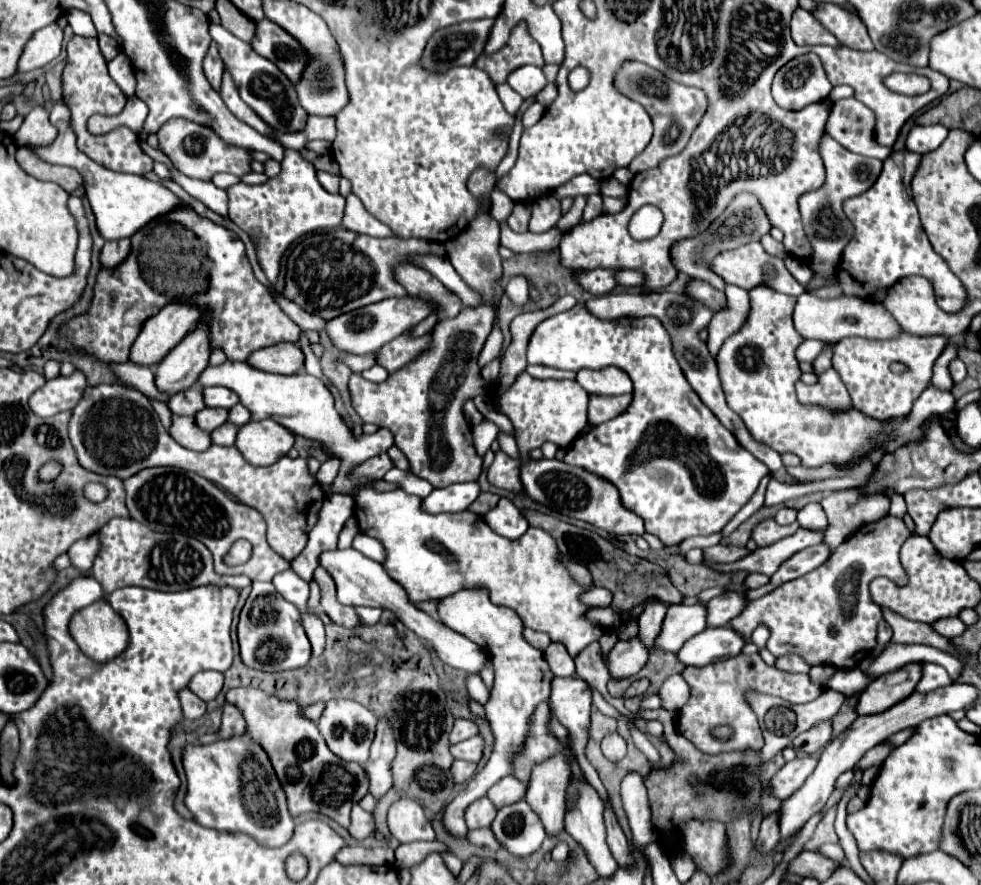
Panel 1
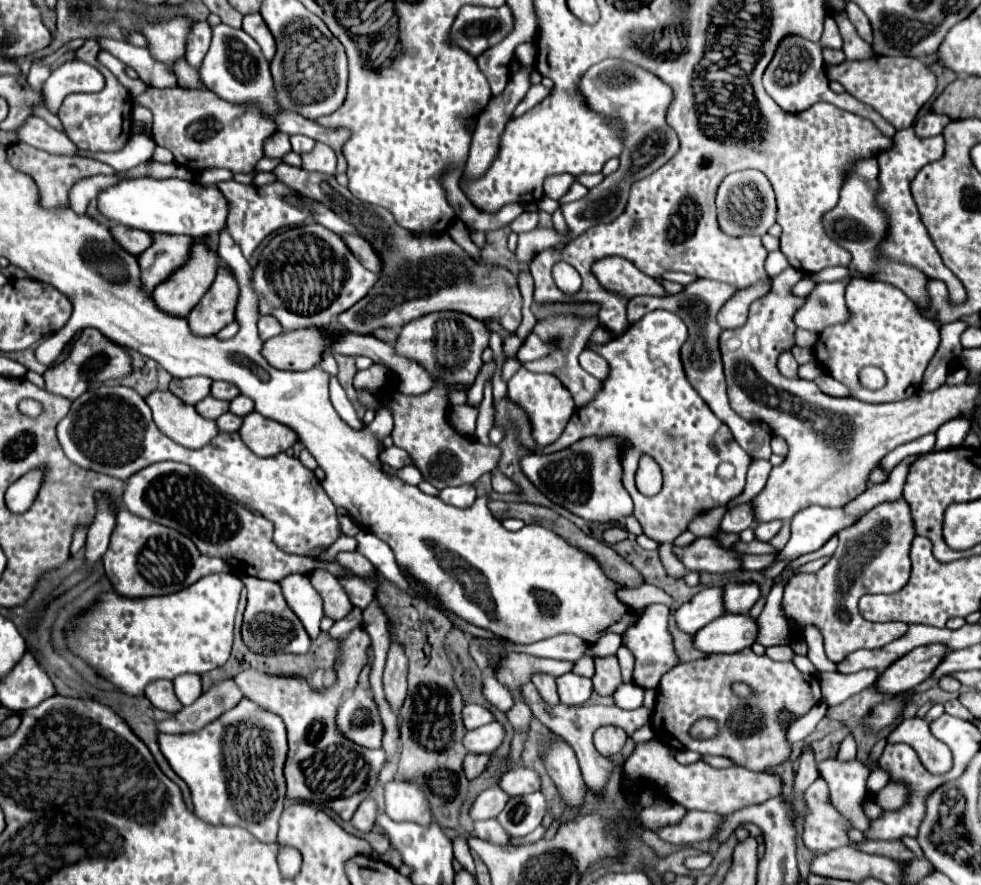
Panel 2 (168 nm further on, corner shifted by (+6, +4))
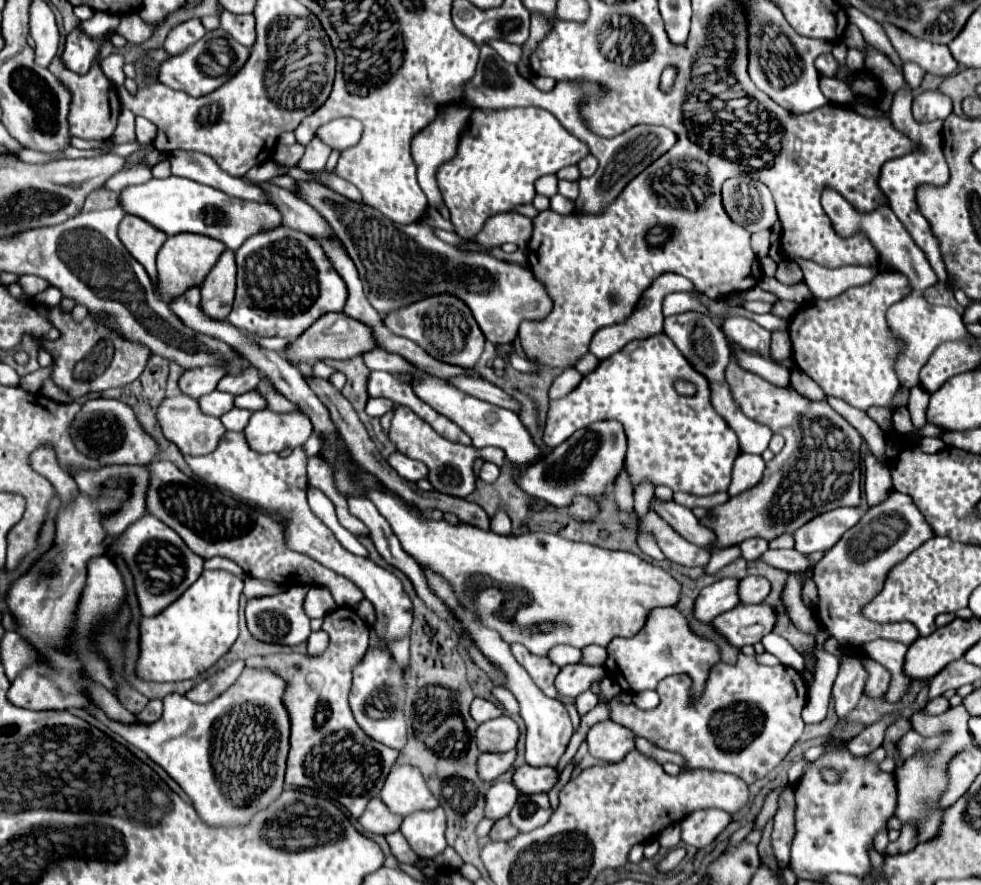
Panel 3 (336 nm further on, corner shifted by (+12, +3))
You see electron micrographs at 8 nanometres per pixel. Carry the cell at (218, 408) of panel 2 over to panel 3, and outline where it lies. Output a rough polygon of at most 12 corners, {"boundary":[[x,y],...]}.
{"boundary":[[214,390],[198,400],[204,414],[220,418],[234,396]]}

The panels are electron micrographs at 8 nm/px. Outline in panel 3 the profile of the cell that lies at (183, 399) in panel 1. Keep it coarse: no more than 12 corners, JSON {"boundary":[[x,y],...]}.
{"boundary":[[204,366],[186,370],[178,386],[182,394],[198,400],[210,394],[224,368]]}

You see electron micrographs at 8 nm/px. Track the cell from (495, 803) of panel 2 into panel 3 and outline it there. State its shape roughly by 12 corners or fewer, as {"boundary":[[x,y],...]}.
{"boundary":[[496,782],[484,796],[484,818],[504,818],[518,790]]}

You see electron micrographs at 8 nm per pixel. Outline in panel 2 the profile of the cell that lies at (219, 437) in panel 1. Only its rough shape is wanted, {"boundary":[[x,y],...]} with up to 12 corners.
{"boundary":[[228,411],[218,417],[220,431],[238,431],[242,417]]}

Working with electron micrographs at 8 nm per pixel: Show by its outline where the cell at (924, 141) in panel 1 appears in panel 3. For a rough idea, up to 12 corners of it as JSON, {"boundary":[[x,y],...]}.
{"boundary":[[924,92],[914,98],[918,122],[944,120],[952,112],[948,96]]}

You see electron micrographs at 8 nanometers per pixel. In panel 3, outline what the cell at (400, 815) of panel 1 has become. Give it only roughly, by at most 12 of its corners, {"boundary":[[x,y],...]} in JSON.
{"boundary":[[394,766],[380,800],[400,816],[438,808],[420,770]]}

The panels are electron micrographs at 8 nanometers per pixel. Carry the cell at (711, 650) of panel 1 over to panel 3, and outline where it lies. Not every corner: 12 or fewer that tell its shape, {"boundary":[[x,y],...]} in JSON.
{"boundary":[[738,604],[712,628],[742,648],[760,642],[776,622],[766,604]]}

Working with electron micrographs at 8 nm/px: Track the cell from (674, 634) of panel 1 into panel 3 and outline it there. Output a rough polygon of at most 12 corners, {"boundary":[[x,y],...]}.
{"boundary":[[738,580],[706,586],[694,602],[694,618],[708,624],[738,606]]}

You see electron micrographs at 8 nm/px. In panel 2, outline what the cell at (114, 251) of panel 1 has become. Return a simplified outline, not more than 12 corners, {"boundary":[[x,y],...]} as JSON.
{"boundary":[[114,225],[114,239],[132,255],[144,253],[154,237],[142,229]]}

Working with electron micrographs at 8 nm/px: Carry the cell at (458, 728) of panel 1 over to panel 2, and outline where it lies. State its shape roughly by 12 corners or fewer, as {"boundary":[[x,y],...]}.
{"boundary":[[466,705],[462,711],[466,729],[494,721],[482,705]]}

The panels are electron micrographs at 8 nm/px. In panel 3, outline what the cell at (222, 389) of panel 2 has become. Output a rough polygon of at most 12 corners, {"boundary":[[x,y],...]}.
{"boundary":[[256,368],[240,376],[224,376],[218,382],[220,392],[232,396],[254,390],[260,380]]}

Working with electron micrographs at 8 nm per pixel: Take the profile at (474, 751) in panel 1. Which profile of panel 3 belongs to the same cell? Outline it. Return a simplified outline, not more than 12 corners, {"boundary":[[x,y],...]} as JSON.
{"boundary":[[510,716],[480,724],[474,742],[480,752],[508,752],[518,724]]}

